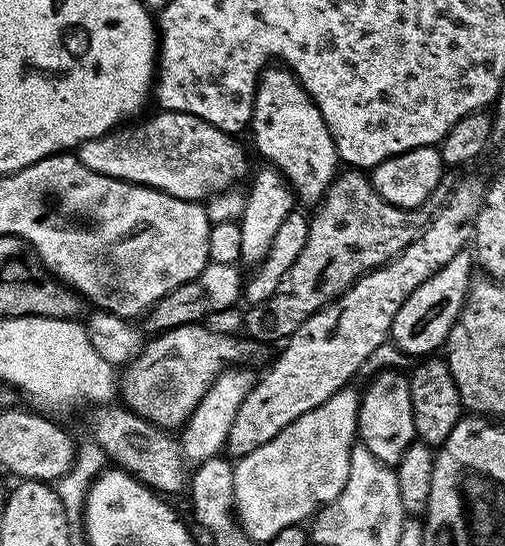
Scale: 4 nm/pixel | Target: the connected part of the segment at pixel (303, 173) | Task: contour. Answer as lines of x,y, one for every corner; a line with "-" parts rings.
269,65
261,71
252,106
251,131
261,157
288,180
295,198
319,204
338,174
336,146
322,113
287,67

